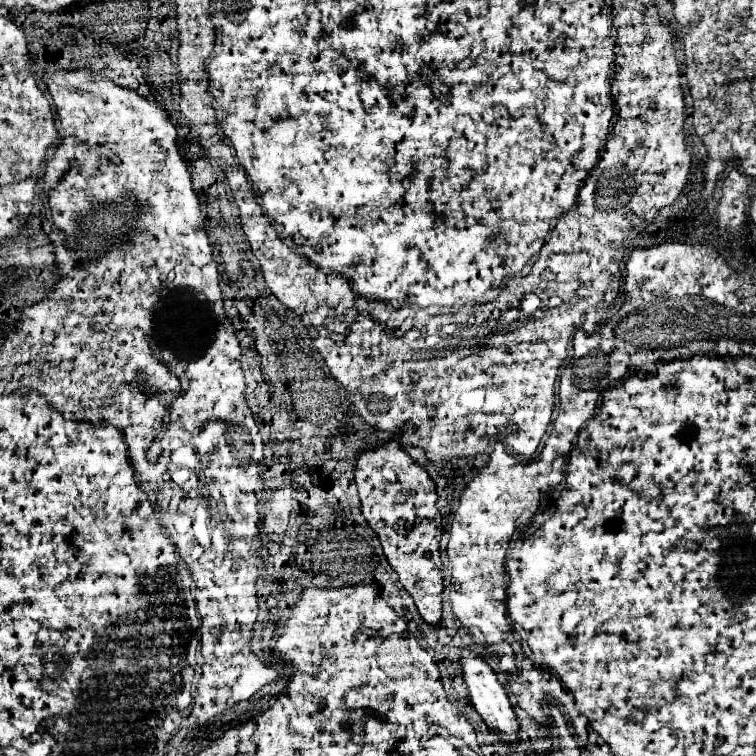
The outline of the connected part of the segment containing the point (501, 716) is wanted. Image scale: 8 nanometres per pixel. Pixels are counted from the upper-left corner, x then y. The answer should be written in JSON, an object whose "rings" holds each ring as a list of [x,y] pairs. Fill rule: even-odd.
{"rings":[[[462,650],[460,664],[462,664],[462,670],[464,670],[464,682],[466,682],[468,690],[470,690],[470,700],[474,704],[476,712],[488,724],[488,728],[498,734],[498,742],[504,742],[504,744],[516,744],[516,742],[520,742],[520,736],[518,736],[520,722],[518,722],[518,718],[516,718],[516,714],[512,710],[512,704],[510,704],[510,700],[506,696],[504,686],[498,682],[496,674],[488,666],[488,662],[484,658],[472,654],[470,650]]]}

